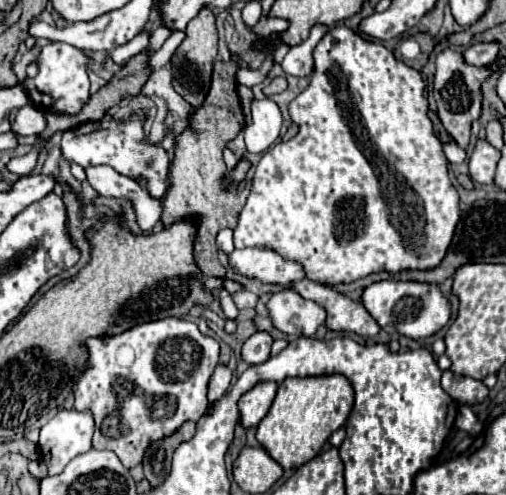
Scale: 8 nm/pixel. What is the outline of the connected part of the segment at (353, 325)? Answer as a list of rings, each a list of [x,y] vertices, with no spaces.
[[[301,278],[289,284],[291,290],[301,294],[303,298],[315,300],[319,306],[325,308],[327,318],[325,326],[333,332],[355,332],[363,338],[373,338],[379,332],[379,324],[375,318],[365,310],[365,306],[357,300],[351,300],[333,288],[321,286],[311,282],[309,278]]]

